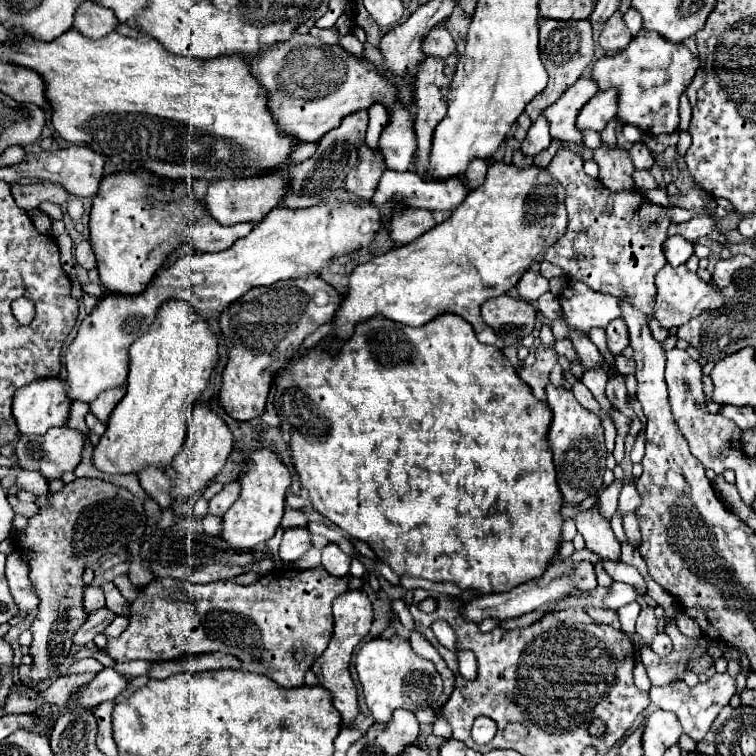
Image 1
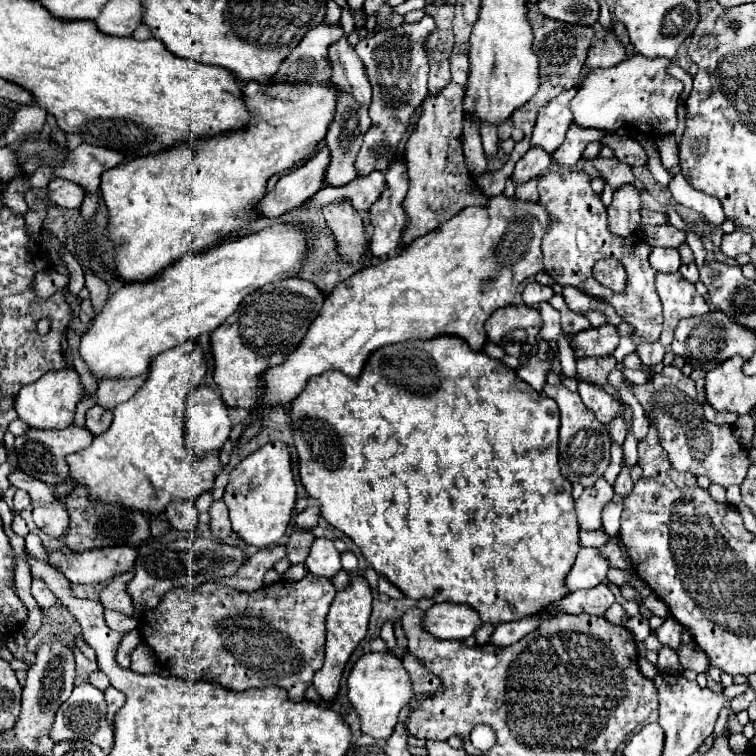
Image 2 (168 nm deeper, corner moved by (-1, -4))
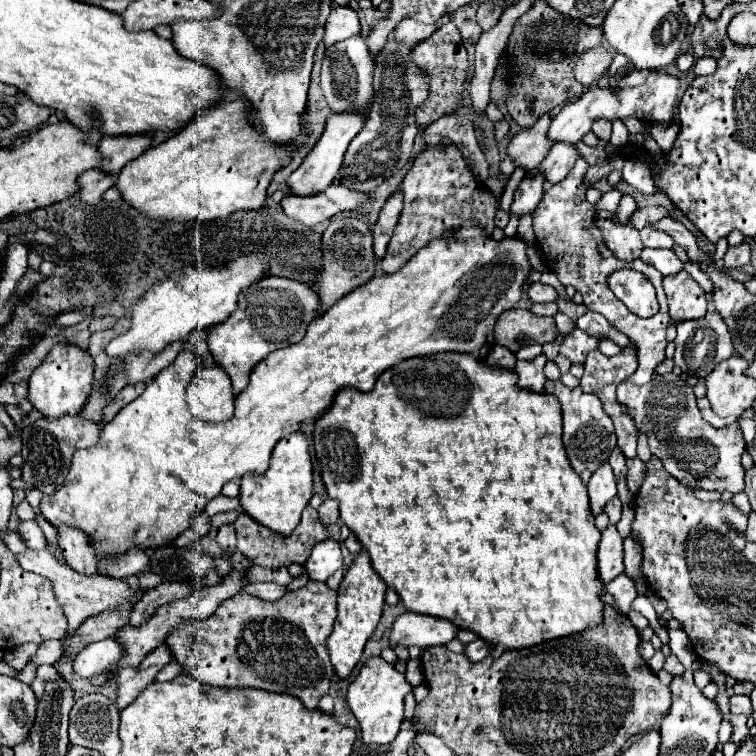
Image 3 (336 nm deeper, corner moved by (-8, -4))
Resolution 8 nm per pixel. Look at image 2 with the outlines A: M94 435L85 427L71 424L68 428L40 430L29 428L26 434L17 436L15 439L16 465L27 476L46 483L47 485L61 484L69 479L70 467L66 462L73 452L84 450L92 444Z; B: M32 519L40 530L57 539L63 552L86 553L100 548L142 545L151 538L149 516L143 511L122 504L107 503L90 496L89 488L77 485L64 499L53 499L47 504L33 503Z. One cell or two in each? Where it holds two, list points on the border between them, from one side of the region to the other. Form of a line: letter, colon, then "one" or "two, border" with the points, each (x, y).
A: one
B: two, border (62, 500), (61, 502), (68, 516), (68, 524), (57, 539)

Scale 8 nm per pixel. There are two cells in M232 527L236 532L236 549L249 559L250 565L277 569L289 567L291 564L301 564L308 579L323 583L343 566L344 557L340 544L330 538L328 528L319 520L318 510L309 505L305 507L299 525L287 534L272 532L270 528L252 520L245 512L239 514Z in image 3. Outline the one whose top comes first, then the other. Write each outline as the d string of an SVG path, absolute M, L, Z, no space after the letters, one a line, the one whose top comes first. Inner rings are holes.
M309 505L305 507L299 525L295 527L293 532L287 534L272 532L270 528L252 520L251 516L245 512L239 514L235 523L232 523L232 527L236 532L236 549L249 559L250 565L266 569L289 567L291 564L302 565L311 556L316 544L330 539L328 528L319 520L318 510Z
M327 539L313 548L311 556L302 564L308 579L325 583L343 566L342 548L337 540Z

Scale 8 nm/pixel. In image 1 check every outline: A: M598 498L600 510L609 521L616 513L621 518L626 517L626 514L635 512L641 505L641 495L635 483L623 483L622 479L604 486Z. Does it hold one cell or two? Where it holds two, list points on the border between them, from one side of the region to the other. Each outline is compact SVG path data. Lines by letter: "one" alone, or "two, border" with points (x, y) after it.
A: two, border (623, 483), (617, 496), (616, 512)

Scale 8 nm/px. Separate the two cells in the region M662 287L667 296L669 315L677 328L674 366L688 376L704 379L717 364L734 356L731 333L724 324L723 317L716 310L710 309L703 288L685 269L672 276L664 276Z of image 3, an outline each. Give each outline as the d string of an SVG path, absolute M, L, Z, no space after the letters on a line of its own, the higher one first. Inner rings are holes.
M685 269L672 276L664 276L662 287L672 323L697 320L708 314L710 305L705 299L705 291Z
M709 309L704 318L676 322L677 337L675 338L674 366L688 376L704 379L715 369L717 364L734 356L731 333L724 324L723 317L716 310Z

